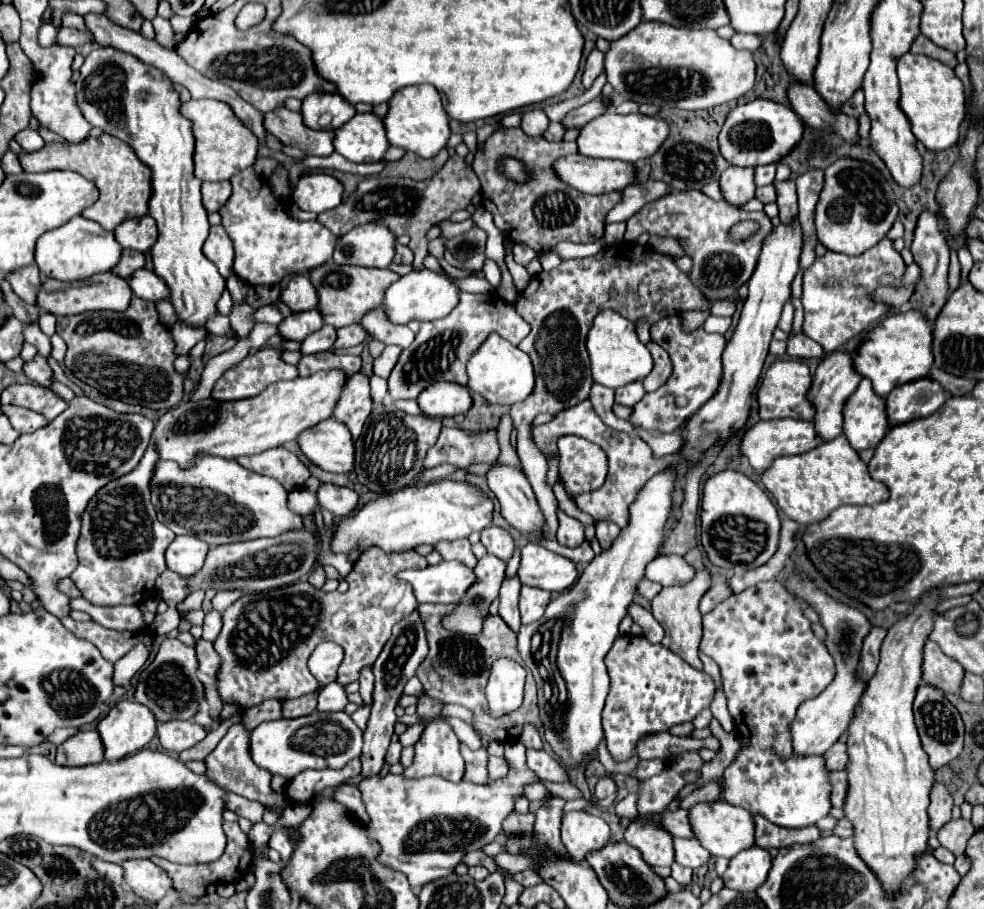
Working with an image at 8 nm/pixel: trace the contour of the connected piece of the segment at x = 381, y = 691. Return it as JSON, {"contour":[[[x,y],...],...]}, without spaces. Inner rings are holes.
{"contour":[[[413,611],[407,619],[399,621],[393,627],[393,635],[391,639],[385,643],[379,659],[373,663],[373,675],[375,675],[375,691],[373,691],[373,707],[371,707],[371,717],[367,723],[367,729],[363,733],[365,745],[363,745],[363,753],[361,753],[361,777],[367,779],[371,775],[377,775],[383,769],[385,763],[385,753],[393,735],[393,725],[397,721],[395,717],[395,705],[399,701],[399,697],[403,695],[403,687],[405,683],[415,675],[417,667],[423,663],[423,659],[427,657],[427,649],[425,649],[425,629],[423,629],[423,621],[417,615],[417,611]]]}

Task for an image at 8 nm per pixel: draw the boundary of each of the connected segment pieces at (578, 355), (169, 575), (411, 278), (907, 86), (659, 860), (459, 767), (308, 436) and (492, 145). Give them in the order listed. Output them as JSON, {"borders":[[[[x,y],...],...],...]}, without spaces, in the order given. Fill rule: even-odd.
{"borders":[[[[619,243],[605,247],[591,257],[561,261],[555,271],[541,271],[533,275],[525,291],[519,293],[515,309],[531,325],[531,333],[519,343],[519,349],[525,351],[533,361],[535,391],[523,399],[523,403],[515,403],[515,407],[511,407],[511,417],[517,429],[517,453],[523,463],[523,473],[537,495],[551,535],[557,531],[557,499],[551,491],[551,485],[545,483],[547,459],[531,441],[529,425],[539,413],[559,413],[589,397],[593,377],[585,349],[585,337],[595,315],[599,315],[603,309],[613,309],[629,321],[645,317],[649,323],[657,323],[659,319],[709,305],[711,301],[707,301],[693,287],[689,277],[673,263],[669,255],[655,253],[649,247],[635,243]]],[[[307,515],[303,531],[289,531],[273,539],[255,539],[255,541],[211,547],[207,553],[205,565],[199,571],[199,575],[195,575],[195,579],[183,579],[181,575],[175,575],[173,571],[165,571],[159,575],[155,587],[159,591],[159,597],[167,601],[169,607],[175,607],[197,589],[203,589],[203,591],[239,589],[239,591],[251,593],[251,591],[267,591],[271,587],[291,585],[311,573],[315,563],[315,545],[317,545],[317,539],[313,529],[313,515]]],[[[423,269],[423,271],[411,271],[403,275],[399,281],[391,283],[391,287],[387,287],[385,291],[383,305],[385,305],[385,315],[387,319],[391,319],[391,323],[407,325],[409,321],[423,323],[423,321],[443,319],[445,315],[451,313],[457,301],[459,301],[459,289],[451,283],[447,275],[439,275],[435,271]]],[[[905,53],[897,59],[897,75],[899,75],[899,107],[907,115],[913,135],[927,149],[947,149],[959,139],[959,125],[965,117],[965,97],[963,83],[957,79],[951,67],[921,55],[921,53]]],[[[631,823],[625,829],[625,841],[639,849],[647,865],[669,867],[673,863],[673,837],[661,827],[647,827],[645,823]]],[[[439,717],[431,721],[421,739],[415,743],[413,765],[403,771],[405,779],[419,779],[439,775],[443,779],[463,779],[463,757],[459,753],[459,739],[451,725]]],[[[335,417],[317,423],[299,435],[301,451],[323,471],[349,473],[355,465],[355,445],[347,425]]],[[[521,127],[495,131],[473,157],[473,171],[481,181],[483,207],[493,215],[495,225],[513,241],[529,245],[535,251],[545,251],[559,241],[593,243],[603,237],[603,225],[607,213],[621,201],[621,193],[583,195],[573,187],[567,187],[553,169],[555,159],[577,153],[575,141],[547,141],[543,137],[529,137]],[[511,157],[523,163],[529,179],[515,183],[503,169],[501,159]]]]}

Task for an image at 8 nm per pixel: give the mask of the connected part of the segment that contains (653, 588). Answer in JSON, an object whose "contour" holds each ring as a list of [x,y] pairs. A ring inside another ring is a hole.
{"contour":[[[643,579],[643,581],[639,583],[637,591],[639,591],[639,595],[643,595],[647,601],[651,601],[651,599],[661,591],[661,585],[659,585],[659,583],[653,583],[653,581],[649,581],[649,579]]]}

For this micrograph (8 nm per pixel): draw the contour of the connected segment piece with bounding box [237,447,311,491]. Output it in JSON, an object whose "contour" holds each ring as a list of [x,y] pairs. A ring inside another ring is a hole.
{"contour":[[[275,447],[251,457],[239,457],[237,461],[255,473],[277,479],[287,491],[301,489],[305,479],[309,479],[311,475],[307,467],[299,461],[299,457],[285,447]]]}

